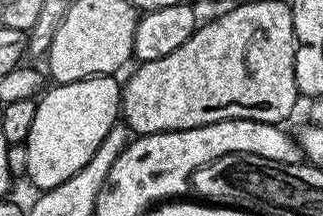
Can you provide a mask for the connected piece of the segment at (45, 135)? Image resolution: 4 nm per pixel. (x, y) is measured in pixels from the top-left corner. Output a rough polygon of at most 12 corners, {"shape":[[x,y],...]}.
{"shape":[[114,75],[38,99],[25,178],[50,191],[80,173],[119,122]]}

